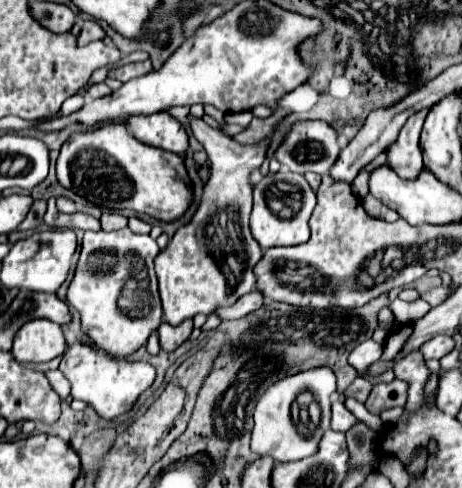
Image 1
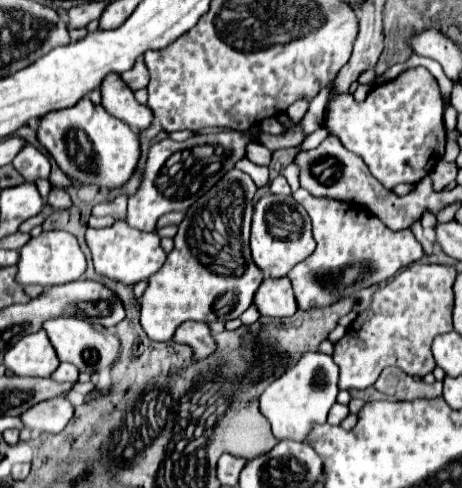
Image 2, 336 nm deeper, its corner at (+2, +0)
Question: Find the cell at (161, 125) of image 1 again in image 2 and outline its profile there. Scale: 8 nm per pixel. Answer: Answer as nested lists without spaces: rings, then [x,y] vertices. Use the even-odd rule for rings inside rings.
[[[106,76],[104,84],[100,84],[100,94],[106,112],[126,122],[134,132],[140,132],[152,124],[152,110],[136,102],[132,90],[124,84],[124,80],[120,80],[120,76]]]

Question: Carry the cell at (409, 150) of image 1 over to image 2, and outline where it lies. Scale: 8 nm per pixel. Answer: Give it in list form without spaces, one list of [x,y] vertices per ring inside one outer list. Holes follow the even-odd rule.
[[[412,68],[394,80],[372,86],[364,102],[356,102],[350,92],[332,96],[324,110],[322,126],[326,126],[330,136],[338,138],[346,150],[358,154],[384,188],[394,188],[396,184],[418,184],[444,156],[446,128],[442,122],[442,96],[436,78],[426,68]]]

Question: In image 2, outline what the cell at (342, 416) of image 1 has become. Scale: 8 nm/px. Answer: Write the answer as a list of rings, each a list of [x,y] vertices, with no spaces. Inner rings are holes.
[[[334,404],[334,406],[332,406],[332,412],[328,414],[328,424],[338,426],[346,416],[348,416],[348,406],[344,406],[344,404]]]

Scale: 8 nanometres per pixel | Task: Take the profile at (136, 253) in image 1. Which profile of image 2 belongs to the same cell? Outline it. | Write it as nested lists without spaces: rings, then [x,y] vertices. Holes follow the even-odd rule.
[[[116,222],[110,228],[86,230],[86,242],[92,250],[94,266],[98,274],[118,278],[120,282],[134,286],[140,280],[150,278],[156,270],[162,268],[166,260],[166,252],[160,246],[160,236],[156,232],[142,232],[136,228],[130,228],[126,222]]]

